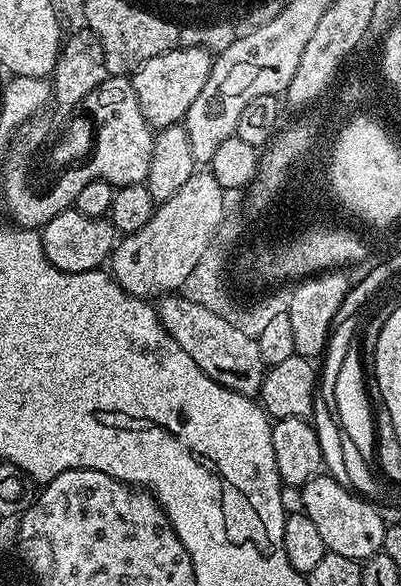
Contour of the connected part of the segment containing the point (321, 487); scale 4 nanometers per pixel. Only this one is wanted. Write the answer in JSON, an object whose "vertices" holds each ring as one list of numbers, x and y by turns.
{"vertices":[[324,476,311,477,302,487,303,512,322,534,322,543,326,543,329,553,346,555,346,559,363,563,384,548,385,514,380,514,368,499,349,488,343,480]]}

